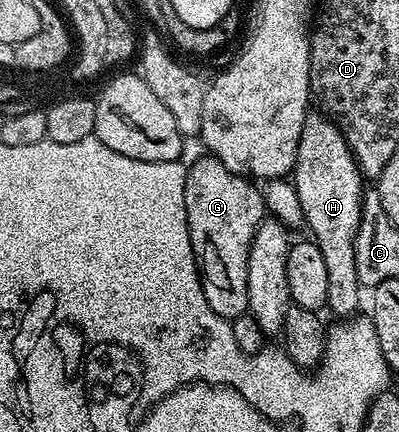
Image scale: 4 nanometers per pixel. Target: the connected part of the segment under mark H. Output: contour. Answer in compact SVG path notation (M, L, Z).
M308 114L301 129L293 184L300 198L305 227L311 230L310 238L321 249L321 257L325 257L325 269L329 273L326 310L332 311L335 317L351 317L358 312L355 310L359 307L361 292L354 241L362 221L365 176L360 173L357 161L337 124L326 114L318 114Z

